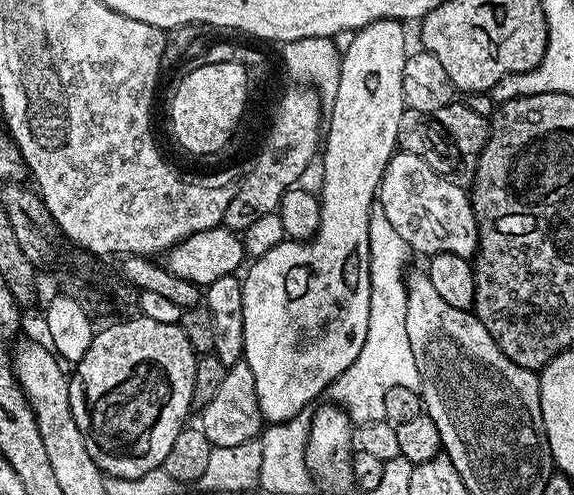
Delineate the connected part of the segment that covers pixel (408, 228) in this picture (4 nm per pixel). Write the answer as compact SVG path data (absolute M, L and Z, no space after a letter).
M397 152L389 160L379 185L377 205L385 208L389 224L416 255L452 254L470 259L479 248L479 225L468 191L443 177L416 154Z

